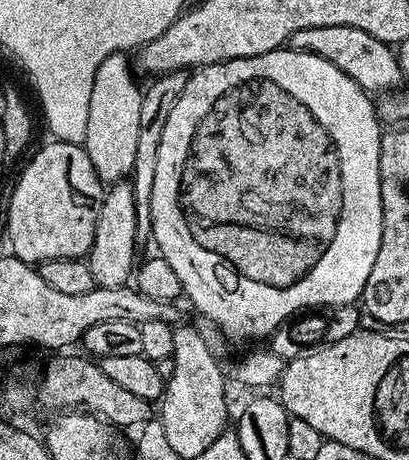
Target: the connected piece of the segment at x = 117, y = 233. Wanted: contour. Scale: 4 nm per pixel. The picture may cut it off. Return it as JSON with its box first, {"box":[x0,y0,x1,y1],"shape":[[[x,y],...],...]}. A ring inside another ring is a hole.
{"box":[88,181,140,287],"shape":[[[123,181],[120,183],[115,183],[105,192],[102,204],[100,205],[100,213],[96,217],[96,237],[92,237],[92,249],[88,256],[88,262],[90,268],[92,269],[92,277],[94,278],[95,284],[99,287],[125,287],[131,282],[132,276],[136,270],[136,258],[134,259],[134,254],[138,251],[138,246],[140,246],[140,240],[138,237],[138,230],[136,229],[136,201],[132,199],[132,189],[130,188],[129,182]]]}

